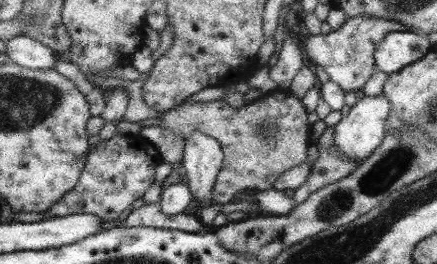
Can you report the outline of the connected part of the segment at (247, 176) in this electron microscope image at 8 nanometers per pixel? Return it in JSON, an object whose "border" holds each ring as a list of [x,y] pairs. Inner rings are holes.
{"border":[[[289,89],[271,91],[240,109],[234,109],[226,101],[220,99],[211,102],[187,103],[182,107],[172,108],[162,113],[164,115],[158,118],[160,126],[173,130],[184,140],[194,131],[200,131],[211,135],[212,138],[219,139],[226,156],[223,158],[223,168],[220,169],[219,178],[215,184],[214,196],[211,198],[214,203],[230,204],[233,202],[235,194],[244,190],[271,190],[284,173],[295,166],[304,164],[304,160],[308,156],[306,150],[310,146],[310,126],[306,126],[306,114],[309,112],[306,112],[302,99],[298,95],[292,94]],[[263,126],[275,126],[275,136],[268,138],[259,136],[257,132]]]}

